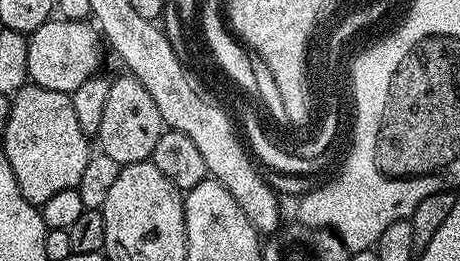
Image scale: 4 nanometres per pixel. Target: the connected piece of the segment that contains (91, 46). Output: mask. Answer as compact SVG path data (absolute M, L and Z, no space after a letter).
M51 18L44 22L44 26L40 26L34 32L29 33L26 45L28 46L28 70L26 71L29 83L37 84L39 88L44 90L56 90L57 92L74 92L80 86L84 86L84 82L88 78L99 75L100 69L98 68L102 64L102 44L104 48L104 40L100 35L97 27L93 23L84 20L64 20L61 18Z

